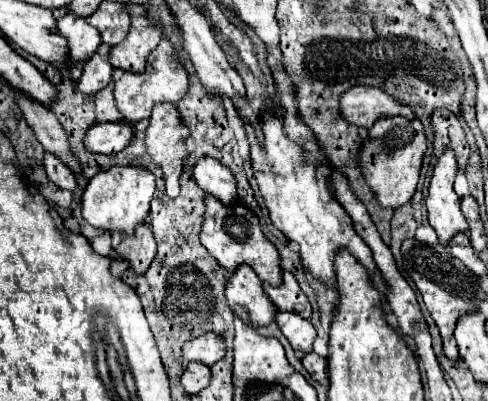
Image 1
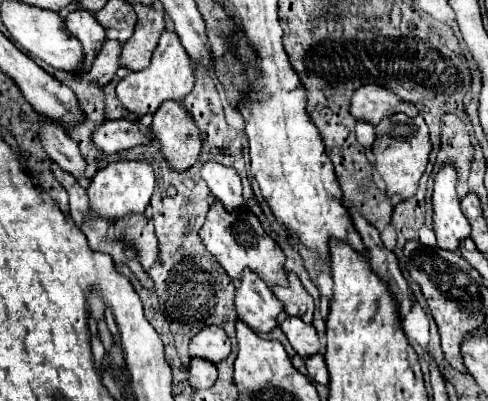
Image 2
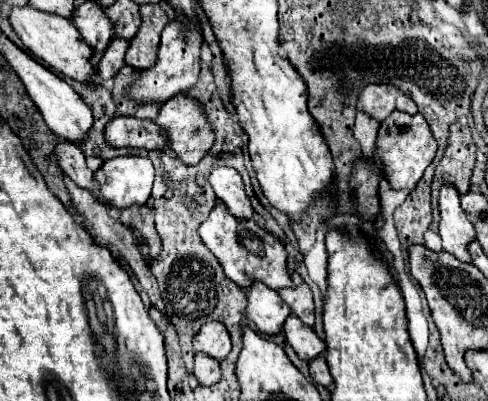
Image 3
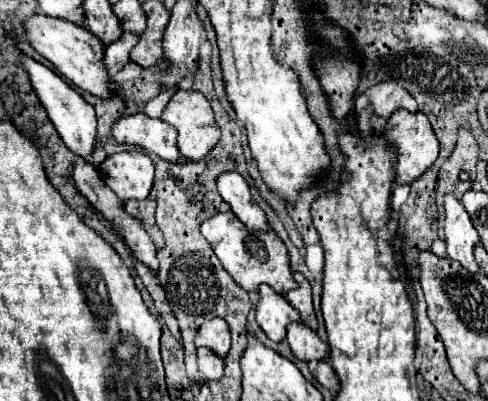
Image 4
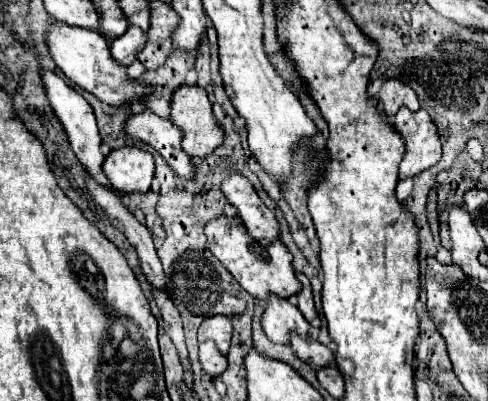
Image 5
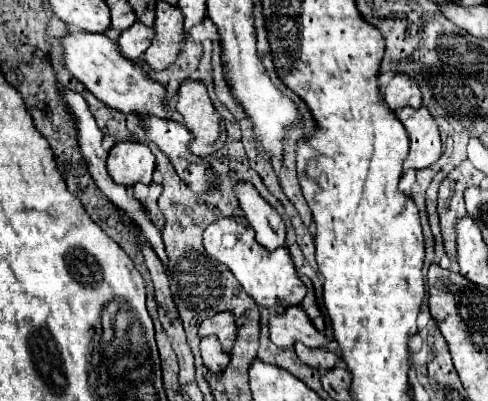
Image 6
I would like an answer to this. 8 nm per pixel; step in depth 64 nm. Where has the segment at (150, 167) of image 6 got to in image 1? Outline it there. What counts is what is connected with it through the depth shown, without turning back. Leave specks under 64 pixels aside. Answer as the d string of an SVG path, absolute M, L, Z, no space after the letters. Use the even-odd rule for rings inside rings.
M112 166L110 170L104 170L96 174L84 194L82 194L82 216L88 224L110 230L110 232L126 232L132 234L136 224L144 222L148 210L150 210L150 200L154 194L154 174L146 168L140 166Z

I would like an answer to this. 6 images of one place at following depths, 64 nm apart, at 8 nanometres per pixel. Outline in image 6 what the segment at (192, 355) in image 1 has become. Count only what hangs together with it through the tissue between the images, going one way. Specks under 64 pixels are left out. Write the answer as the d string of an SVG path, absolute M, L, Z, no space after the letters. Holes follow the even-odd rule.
M220 312L200 324L200 336L204 338L208 334L216 334L222 342L224 352L232 350L232 344L236 342L236 332L238 332L238 328L236 328L234 316L230 312Z

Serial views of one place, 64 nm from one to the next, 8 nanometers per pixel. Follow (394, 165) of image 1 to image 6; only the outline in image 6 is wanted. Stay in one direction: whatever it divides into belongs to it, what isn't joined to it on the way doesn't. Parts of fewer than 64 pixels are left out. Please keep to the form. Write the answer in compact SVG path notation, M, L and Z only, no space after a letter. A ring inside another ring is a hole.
M402 108L396 116L410 136L410 154L404 160L404 170L432 166L440 158L440 132L428 108Z

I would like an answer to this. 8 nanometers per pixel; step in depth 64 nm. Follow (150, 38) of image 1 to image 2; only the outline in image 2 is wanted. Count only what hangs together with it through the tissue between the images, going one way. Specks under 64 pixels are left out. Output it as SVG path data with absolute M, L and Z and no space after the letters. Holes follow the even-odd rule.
M136 4L134 10L138 14L138 24L132 38L124 44L120 62L128 70L144 70L150 64L152 52L158 44L160 34L166 28L166 22L164 22L164 12L152 6Z

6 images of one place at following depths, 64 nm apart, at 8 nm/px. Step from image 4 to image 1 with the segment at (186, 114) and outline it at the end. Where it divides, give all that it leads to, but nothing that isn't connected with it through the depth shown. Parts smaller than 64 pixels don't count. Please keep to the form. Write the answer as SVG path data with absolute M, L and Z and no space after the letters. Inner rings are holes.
M156 104L146 130L148 154L164 170L166 190L170 198L180 194L178 178L182 174L184 158L188 156L188 128L180 120L180 112L174 104Z

